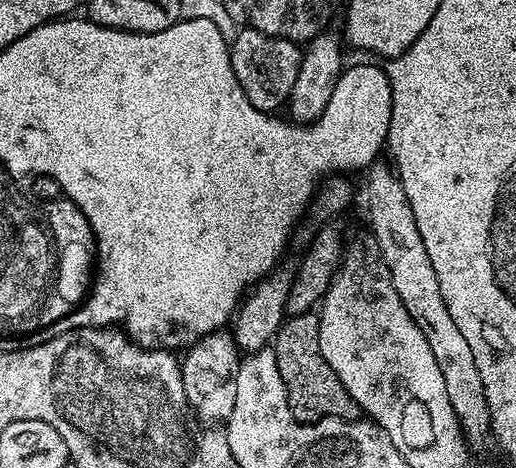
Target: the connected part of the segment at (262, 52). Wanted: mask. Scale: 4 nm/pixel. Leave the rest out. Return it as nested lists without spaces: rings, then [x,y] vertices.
[[[242,27],[236,37],[229,40],[232,73],[236,73],[236,81],[240,81],[240,89],[244,89],[244,97],[256,105],[256,109],[267,113],[278,113],[287,106],[292,93],[292,85],[296,83],[296,73],[300,73],[303,48],[299,44],[272,37],[268,33],[260,33],[251,27]]]

